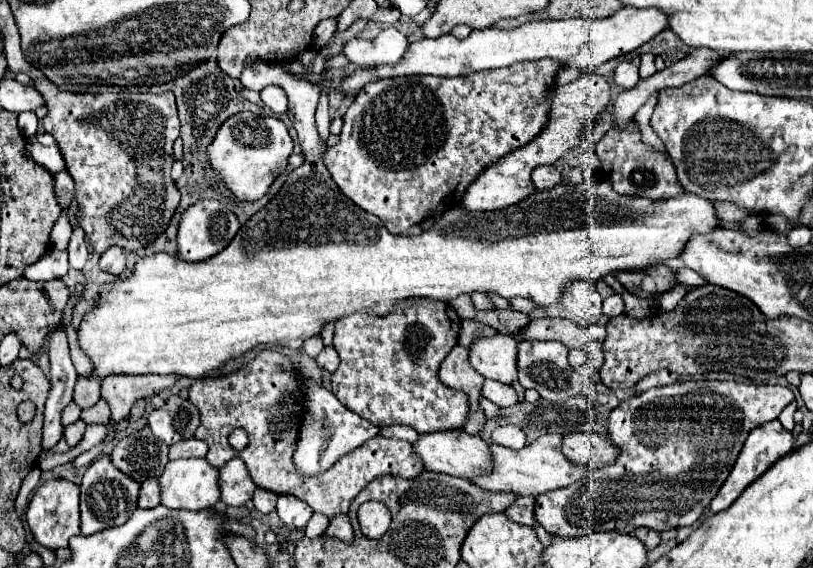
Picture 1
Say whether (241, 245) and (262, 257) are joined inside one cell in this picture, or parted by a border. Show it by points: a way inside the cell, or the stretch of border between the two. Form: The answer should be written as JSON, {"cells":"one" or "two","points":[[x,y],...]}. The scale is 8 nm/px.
{"cells":"one","points":[[251,249]]}

